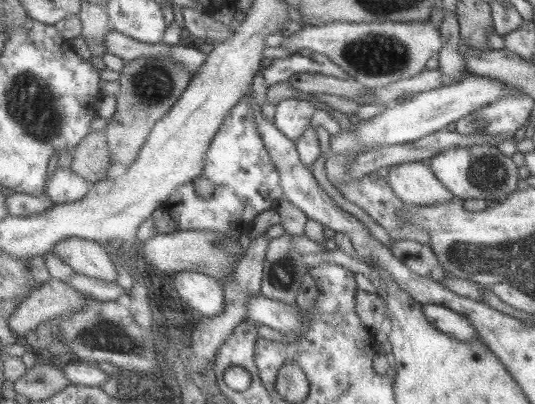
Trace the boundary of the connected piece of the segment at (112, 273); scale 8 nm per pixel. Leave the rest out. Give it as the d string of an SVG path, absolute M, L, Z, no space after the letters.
M69 238L55 245L51 253L68 262L76 273L109 282L118 282L118 276L120 276L118 268L112 256L108 254L105 244Z

